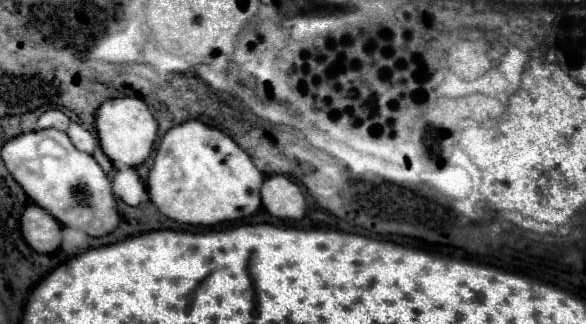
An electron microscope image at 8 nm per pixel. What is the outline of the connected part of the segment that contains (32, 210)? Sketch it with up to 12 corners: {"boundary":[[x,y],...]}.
{"boundary":[[38,205],[22,213],[22,235],[36,253],[54,253],[62,225]]}

